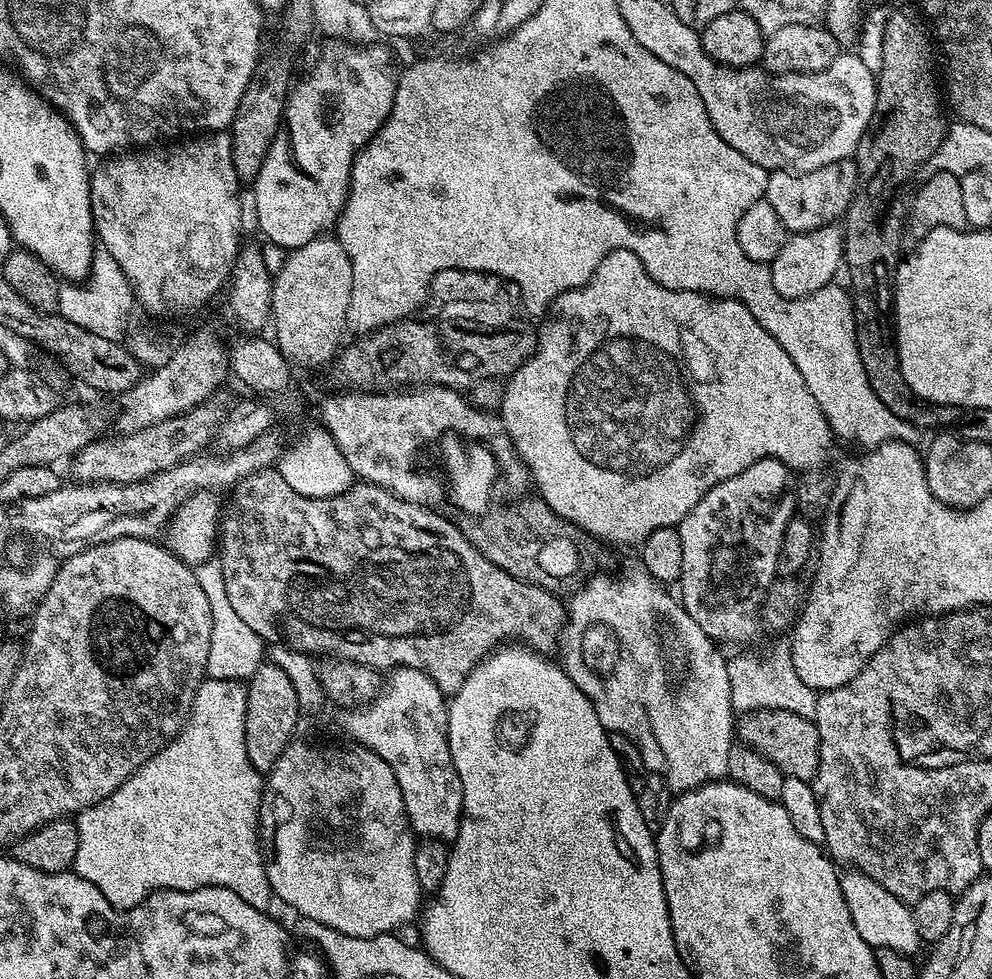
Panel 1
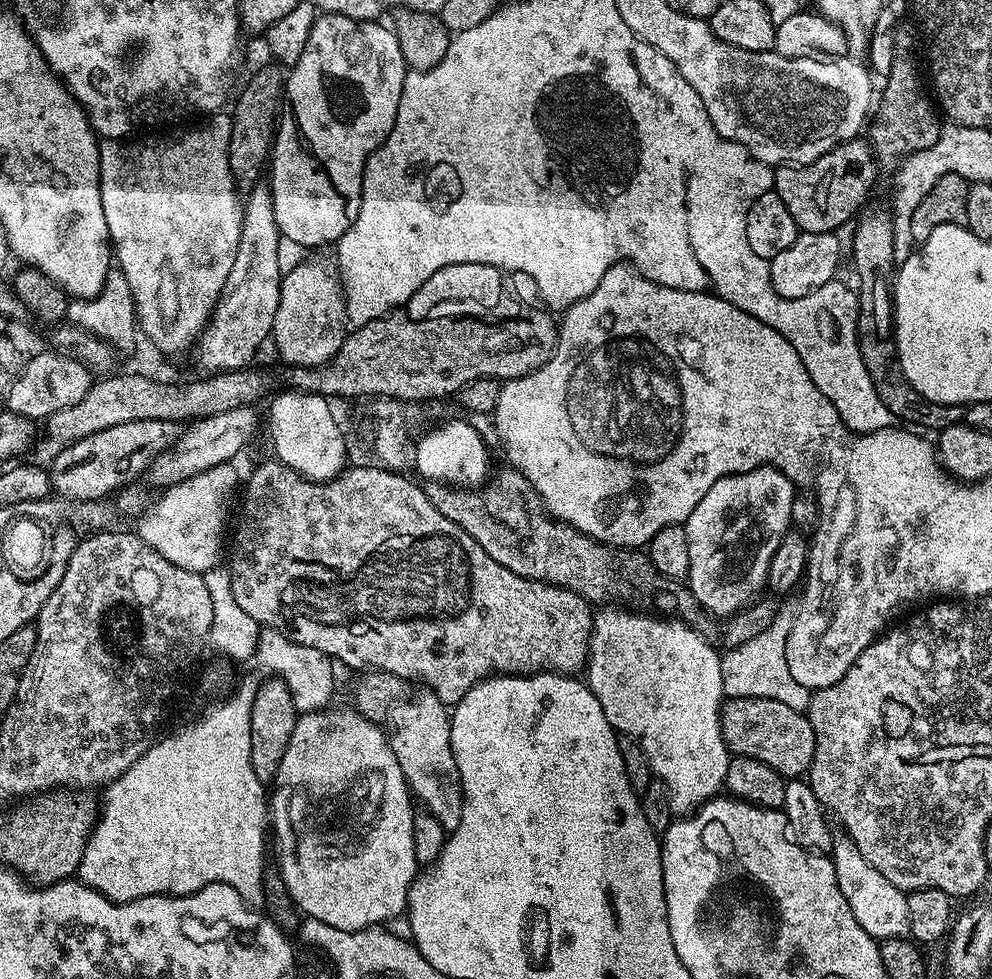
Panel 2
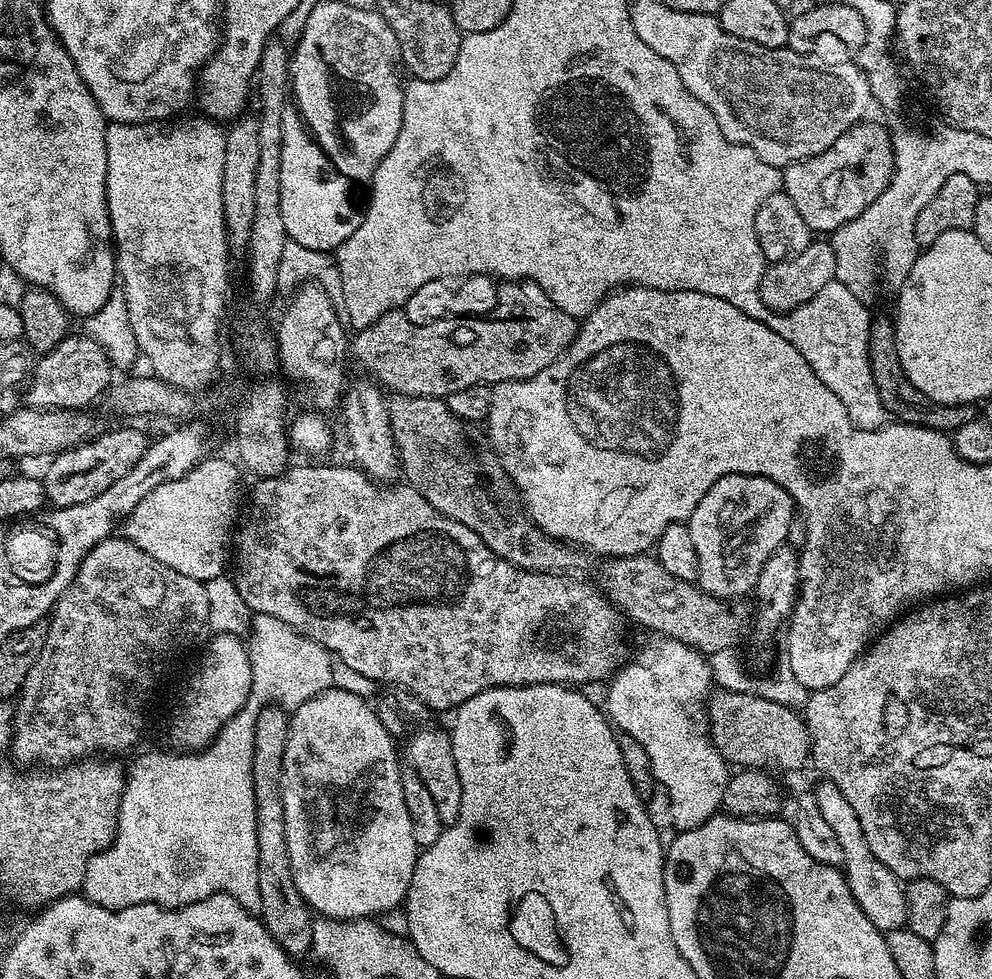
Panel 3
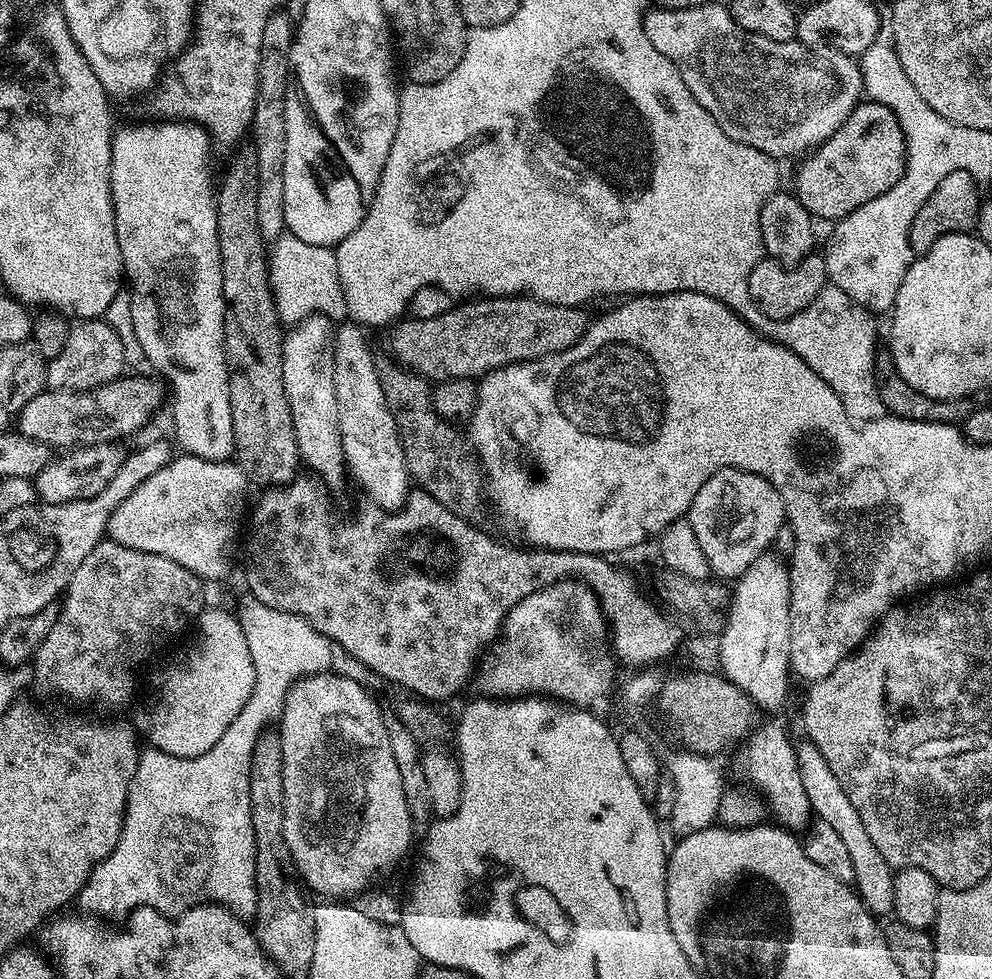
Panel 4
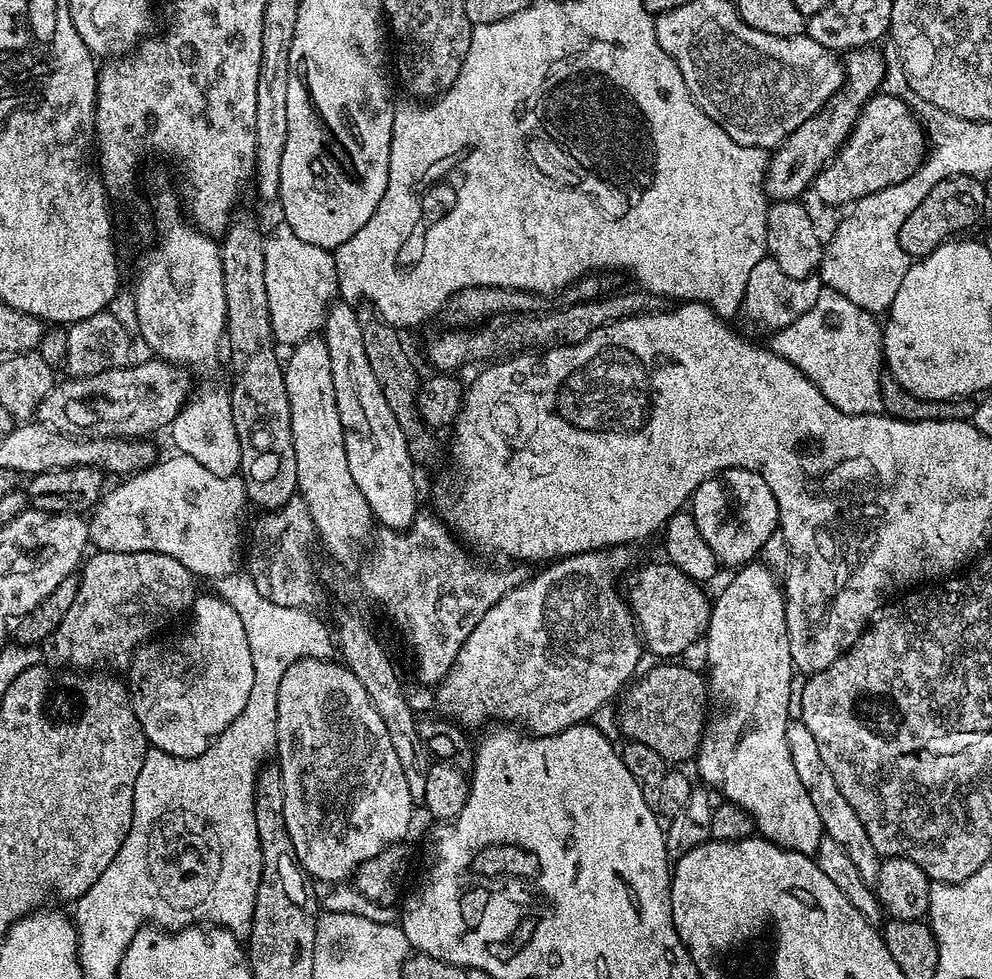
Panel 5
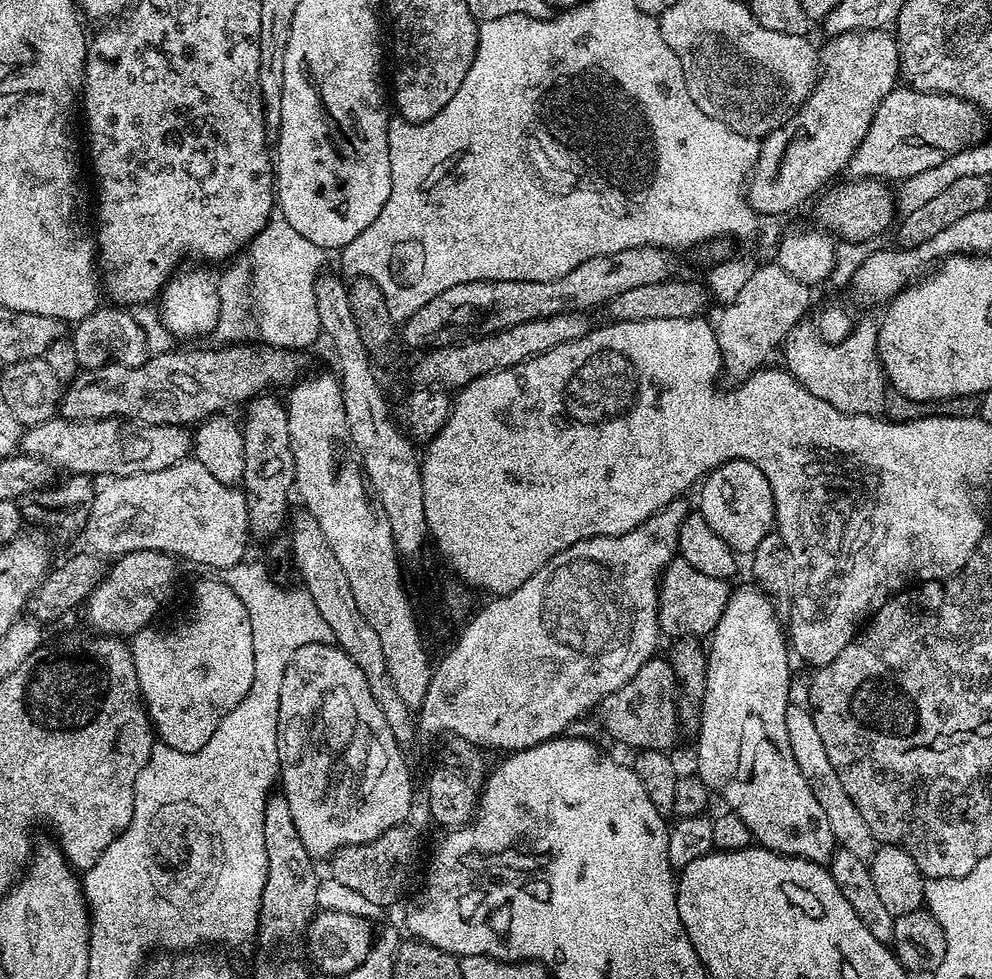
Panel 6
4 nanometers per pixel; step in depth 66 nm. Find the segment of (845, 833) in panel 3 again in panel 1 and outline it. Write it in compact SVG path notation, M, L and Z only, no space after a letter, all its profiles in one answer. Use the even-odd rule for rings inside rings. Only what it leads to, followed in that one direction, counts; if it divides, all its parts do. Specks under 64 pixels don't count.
M855 870L841 871L840 885L842 898L846 898L846 906L850 906L850 918L854 918L854 930L862 934L864 941L873 950L889 948L912 956L919 948L922 948L918 926L914 926L914 914L911 907L904 901L894 898L894 894L886 890L886 886L878 886L878 882L874 882L864 872Z

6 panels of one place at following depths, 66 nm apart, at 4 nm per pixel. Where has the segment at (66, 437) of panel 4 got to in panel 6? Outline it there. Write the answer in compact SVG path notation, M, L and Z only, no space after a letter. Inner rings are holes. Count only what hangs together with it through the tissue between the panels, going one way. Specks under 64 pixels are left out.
M246 343L157 352L149 355L142 366L127 368L124 364L111 363L81 371L63 389L59 415L66 420L119 418L142 424L192 426L213 414L223 413L224 404L243 405L269 390L287 390L305 375L308 360L303 351L269 346L255 348Z

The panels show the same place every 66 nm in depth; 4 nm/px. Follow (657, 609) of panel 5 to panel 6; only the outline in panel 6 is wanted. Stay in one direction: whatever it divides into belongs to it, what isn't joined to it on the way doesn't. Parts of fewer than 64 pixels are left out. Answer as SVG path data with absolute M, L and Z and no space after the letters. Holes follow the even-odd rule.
M679 558L672 560L664 568L660 578L660 630L665 637L704 638L718 626L718 618L726 610L730 595L728 580L710 578L690 566L690 562Z

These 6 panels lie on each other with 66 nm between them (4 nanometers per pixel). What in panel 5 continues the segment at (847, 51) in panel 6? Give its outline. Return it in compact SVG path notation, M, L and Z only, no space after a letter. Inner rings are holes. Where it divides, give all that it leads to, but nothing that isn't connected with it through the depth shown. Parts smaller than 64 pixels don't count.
M875 47L853 48L843 57L844 87L828 101L828 107L823 108L814 118L810 118L794 130L780 143L780 147L771 153L768 162L768 173L764 175L764 190L773 201L794 200L803 197L803 192L813 187L816 176L824 169L825 164L840 151L844 140L852 133L856 120L860 117L860 110L870 97L881 91L884 74L884 58Z

